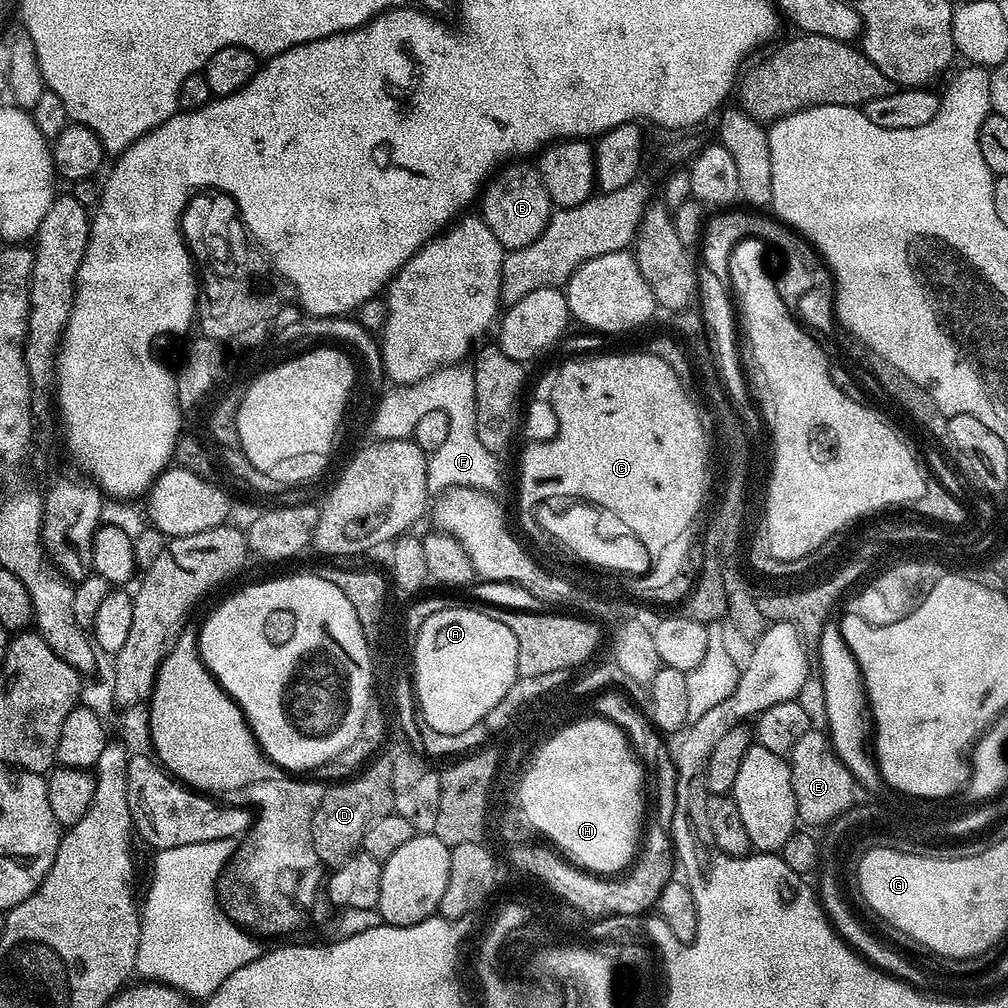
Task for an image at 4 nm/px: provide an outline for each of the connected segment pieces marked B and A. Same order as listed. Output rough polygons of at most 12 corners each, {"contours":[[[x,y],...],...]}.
{"contours":[[[505,165],[483,189],[483,220],[505,251],[554,211],[539,171]],[[446,606],[415,629],[414,699],[469,732],[517,680],[510,626]]]}

